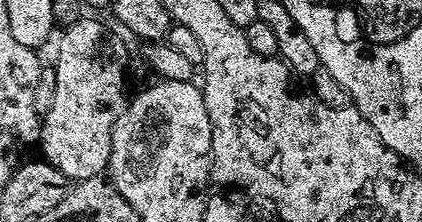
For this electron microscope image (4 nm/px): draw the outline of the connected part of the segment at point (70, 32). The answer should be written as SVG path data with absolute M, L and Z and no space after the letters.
M81 18L61 29L62 37L58 40L58 61L52 64L56 74L56 94L52 101L52 110L41 117L42 138L41 155L47 164L56 166L67 181L77 182L93 176L103 175L110 166L112 150L112 130L126 109L128 95L128 55L126 44L110 28L105 28L98 20Z

